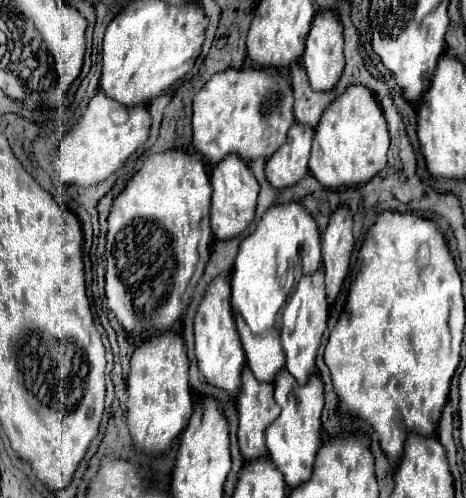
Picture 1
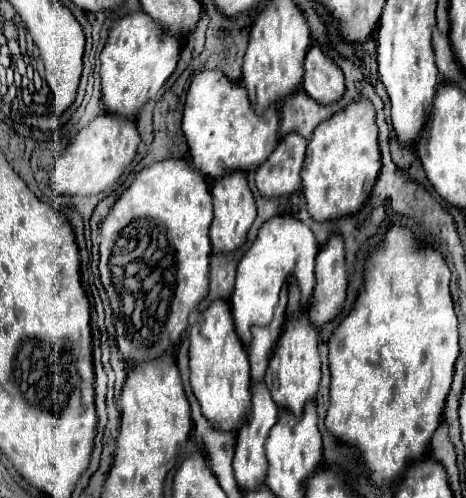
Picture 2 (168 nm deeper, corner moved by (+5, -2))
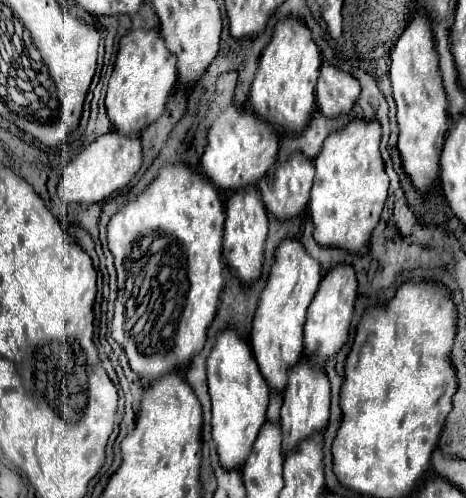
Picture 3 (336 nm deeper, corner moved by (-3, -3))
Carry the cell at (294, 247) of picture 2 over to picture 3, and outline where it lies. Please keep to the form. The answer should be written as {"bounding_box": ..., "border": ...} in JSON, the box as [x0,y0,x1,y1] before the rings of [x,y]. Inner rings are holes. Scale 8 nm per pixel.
{"bounding_box":[252,240,322,392],"border":[[[284,240],[276,250],[276,264],[270,270],[266,288],[260,294],[260,304],[252,324],[252,352],[258,360],[260,372],[268,386],[276,392],[284,392],[288,384],[288,372],[302,358],[302,328],[306,320],[306,310],[318,290],[322,280],[322,270],[298,240]]]}

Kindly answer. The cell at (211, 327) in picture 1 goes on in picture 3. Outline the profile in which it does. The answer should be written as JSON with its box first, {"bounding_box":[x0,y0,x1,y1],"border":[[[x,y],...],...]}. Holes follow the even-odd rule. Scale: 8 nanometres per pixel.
{"bounding_box":[208,330,270,468],"border":[[[222,330],[208,358],[208,386],[212,396],[212,438],[224,468],[242,468],[252,444],[266,422],[270,388],[260,374],[252,348],[234,330]]]}

